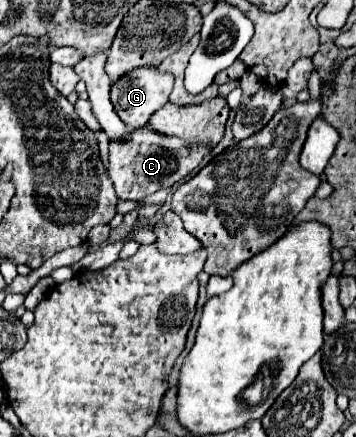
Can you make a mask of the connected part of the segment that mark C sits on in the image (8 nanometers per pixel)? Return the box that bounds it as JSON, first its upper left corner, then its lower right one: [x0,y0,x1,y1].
[107,126,211,202]

